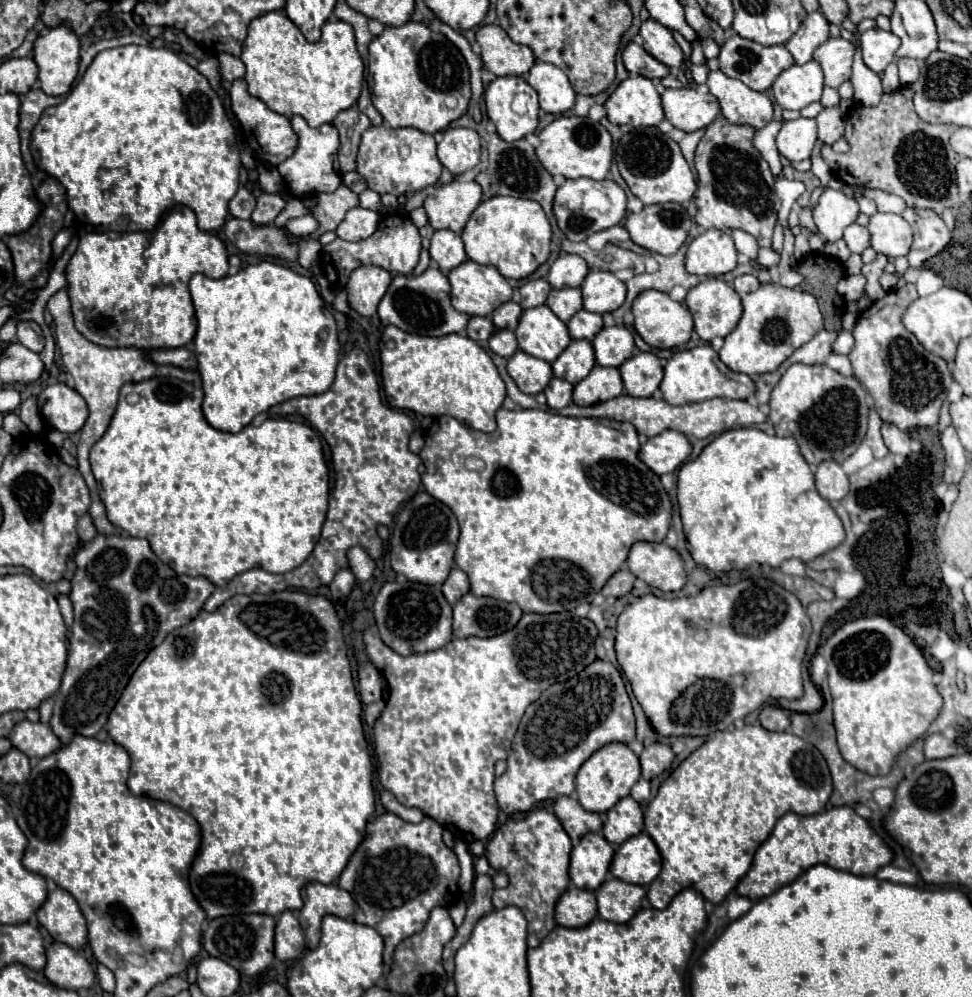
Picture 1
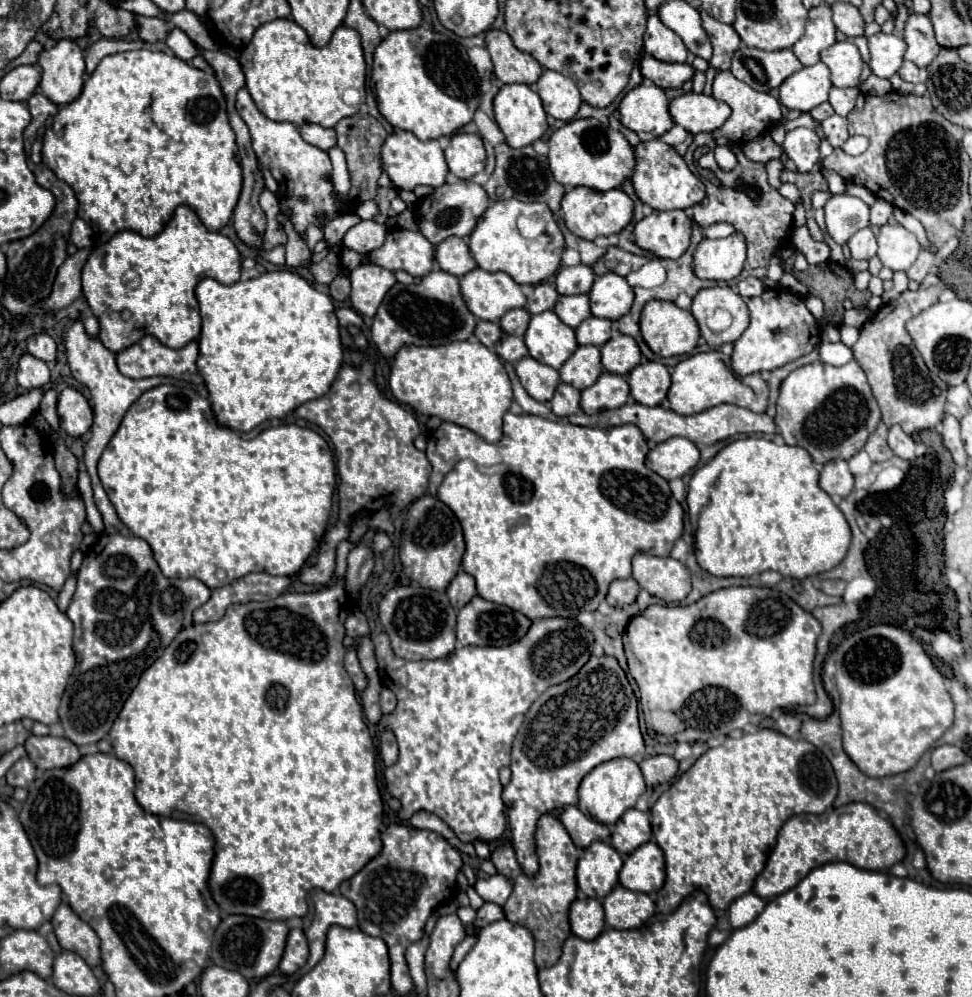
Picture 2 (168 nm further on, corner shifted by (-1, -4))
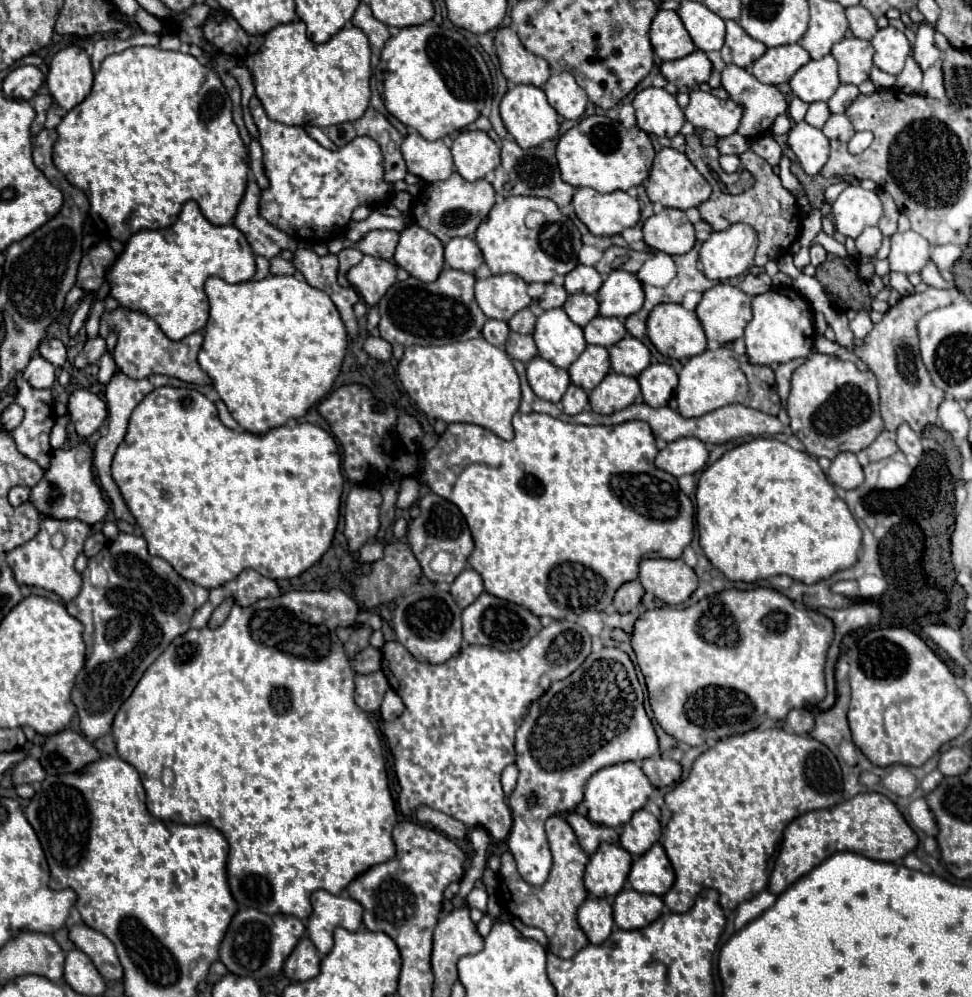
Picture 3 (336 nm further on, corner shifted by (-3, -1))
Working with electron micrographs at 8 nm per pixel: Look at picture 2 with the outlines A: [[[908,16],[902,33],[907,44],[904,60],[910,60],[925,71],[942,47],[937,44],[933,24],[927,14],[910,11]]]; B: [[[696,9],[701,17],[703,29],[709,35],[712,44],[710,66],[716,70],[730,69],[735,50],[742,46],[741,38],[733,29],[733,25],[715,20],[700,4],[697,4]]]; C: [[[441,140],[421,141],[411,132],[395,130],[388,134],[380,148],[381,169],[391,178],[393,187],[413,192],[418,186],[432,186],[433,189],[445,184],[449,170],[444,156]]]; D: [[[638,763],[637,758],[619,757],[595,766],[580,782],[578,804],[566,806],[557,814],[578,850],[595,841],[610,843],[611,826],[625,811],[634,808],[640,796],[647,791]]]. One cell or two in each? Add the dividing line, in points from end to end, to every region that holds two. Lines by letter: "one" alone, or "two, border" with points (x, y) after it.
A: one
B: one
C: one
D: two, border (575, 805), (590, 817), (610, 826)

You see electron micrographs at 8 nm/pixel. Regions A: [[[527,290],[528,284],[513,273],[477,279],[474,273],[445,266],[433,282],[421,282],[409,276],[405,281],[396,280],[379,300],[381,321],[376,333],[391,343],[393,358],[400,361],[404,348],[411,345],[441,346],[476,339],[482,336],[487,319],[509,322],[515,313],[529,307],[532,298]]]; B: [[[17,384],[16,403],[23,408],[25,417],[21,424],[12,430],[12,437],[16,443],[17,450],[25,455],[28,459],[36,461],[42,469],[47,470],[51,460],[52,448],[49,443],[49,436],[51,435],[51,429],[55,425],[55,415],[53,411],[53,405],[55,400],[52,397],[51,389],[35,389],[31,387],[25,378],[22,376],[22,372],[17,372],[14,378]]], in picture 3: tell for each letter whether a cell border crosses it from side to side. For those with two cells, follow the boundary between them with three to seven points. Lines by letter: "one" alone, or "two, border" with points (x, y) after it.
A: two, border (478, 279), (473, 288), (474, 298), (480, 310), (488, 318)
B: one

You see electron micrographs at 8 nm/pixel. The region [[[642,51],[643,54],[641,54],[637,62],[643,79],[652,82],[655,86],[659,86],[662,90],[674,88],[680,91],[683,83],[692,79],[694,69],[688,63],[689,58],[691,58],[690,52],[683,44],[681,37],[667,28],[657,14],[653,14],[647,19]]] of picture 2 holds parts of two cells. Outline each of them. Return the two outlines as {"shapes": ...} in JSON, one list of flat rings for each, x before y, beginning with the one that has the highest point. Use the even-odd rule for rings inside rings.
{"shapes":[[[657,14,647,19,642,51,657,60,676,64,683,64,691,58,681,37,667,28]],[[647,53,641,54,637,62,643,79,664,91,668,88,680,91,683,83,692,79,694,74,694,69,688,62,683,64,663,62]]]}

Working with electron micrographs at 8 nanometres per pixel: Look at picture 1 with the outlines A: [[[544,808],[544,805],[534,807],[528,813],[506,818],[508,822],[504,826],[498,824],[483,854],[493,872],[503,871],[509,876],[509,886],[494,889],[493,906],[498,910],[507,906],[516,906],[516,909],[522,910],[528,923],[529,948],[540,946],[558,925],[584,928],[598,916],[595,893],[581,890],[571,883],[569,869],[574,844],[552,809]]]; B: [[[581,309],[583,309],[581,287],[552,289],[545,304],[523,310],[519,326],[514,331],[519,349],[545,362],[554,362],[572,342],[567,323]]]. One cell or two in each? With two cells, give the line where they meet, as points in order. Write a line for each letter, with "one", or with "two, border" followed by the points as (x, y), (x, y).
A: two, border (572, 884), (559, 896), (555, 903), (554, 917), (558, 924)
B: two, border (545, 302), (555, 313), (566, 323)

